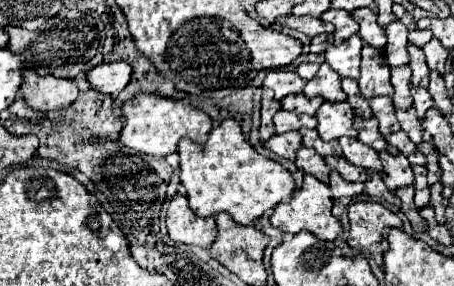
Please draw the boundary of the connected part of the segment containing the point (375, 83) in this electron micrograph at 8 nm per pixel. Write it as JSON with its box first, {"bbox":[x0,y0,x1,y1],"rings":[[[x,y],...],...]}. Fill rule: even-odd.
{"bbox":[359,44,393,100],"rings":[[[365,44],[361,54],[361,76],[359,76],[361,94],[371,100],[375,96],[391,96],[393,86],[389,82],[389,64],[383,48]]]}

